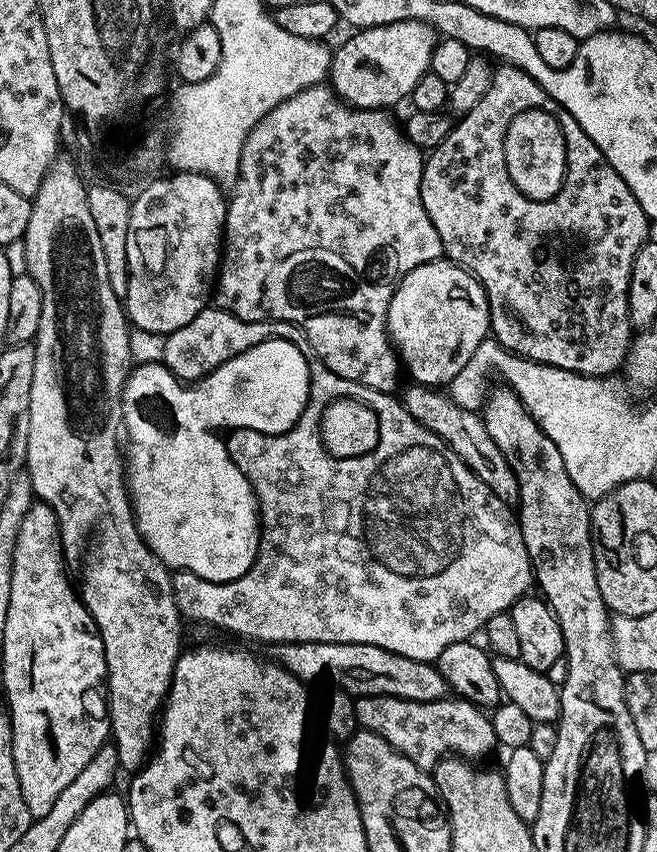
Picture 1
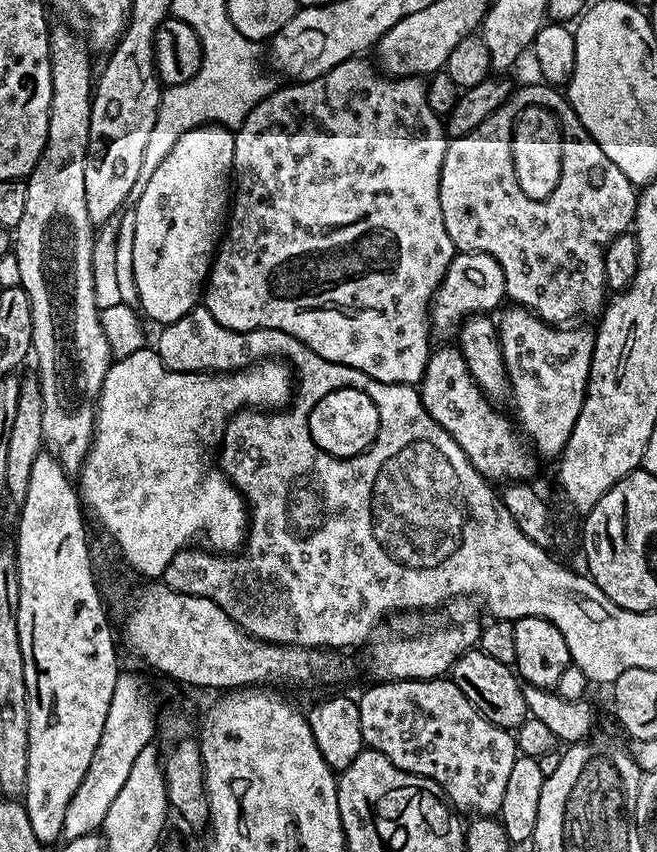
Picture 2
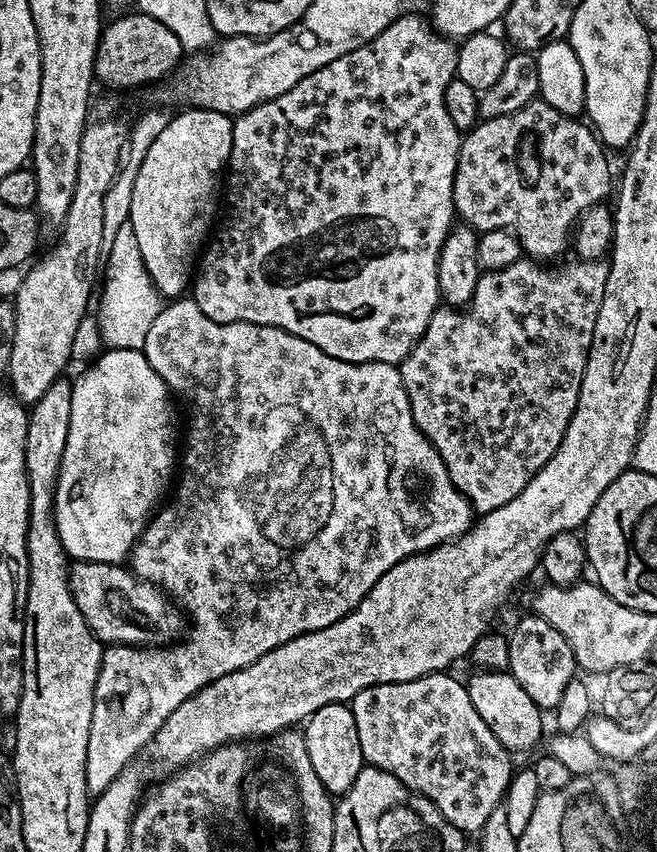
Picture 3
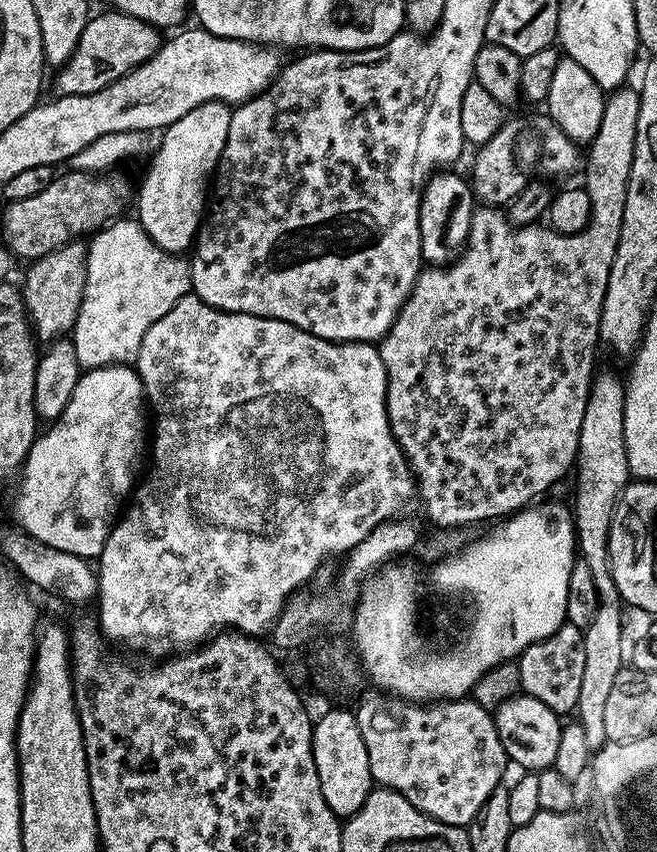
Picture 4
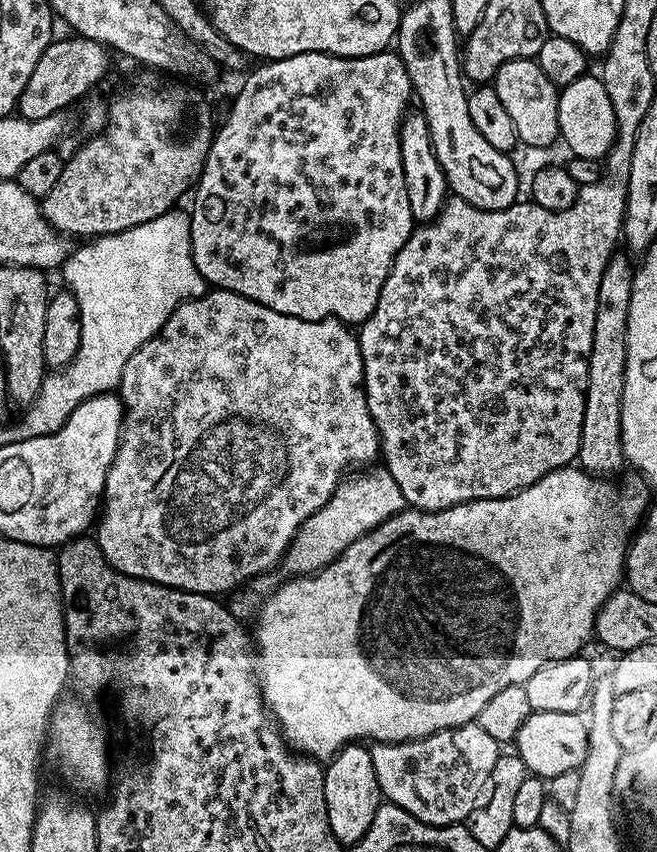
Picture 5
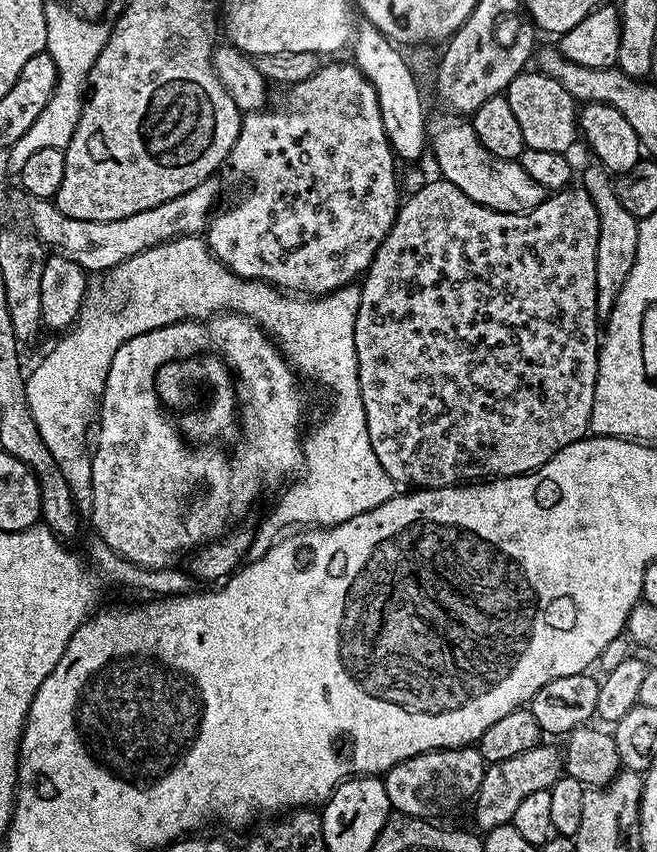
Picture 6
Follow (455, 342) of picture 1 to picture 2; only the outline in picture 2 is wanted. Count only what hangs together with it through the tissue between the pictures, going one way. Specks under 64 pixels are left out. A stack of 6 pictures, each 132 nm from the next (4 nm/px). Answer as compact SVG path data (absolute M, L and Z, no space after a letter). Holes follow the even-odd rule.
M457 252L436 291L430 309L430 320L440 328L455 329L465 318L477 314L495 313L500 303L505 303L502 266L485 252Z

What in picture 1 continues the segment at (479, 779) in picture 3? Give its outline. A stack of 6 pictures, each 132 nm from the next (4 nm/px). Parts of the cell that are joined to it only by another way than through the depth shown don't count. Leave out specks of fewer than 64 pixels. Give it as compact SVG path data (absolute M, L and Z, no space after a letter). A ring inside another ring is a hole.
M361 696L356 700L356 722L363 731L377 732L382 738L386 738L386 742L390 742L390 746L394 746L394 750L398 750L403 756L410 758L410 762L414 762L418 767L425 770L435 769L436 763L449 754L461 757L469 762L483 761L480 759L483 756L490 755L492 747L497 747L498 744L491 719L481 709L459 698L445 698L443 700L435 700L434 702L414 702L413 700L403 700L402 698L394 698L393 696Z

